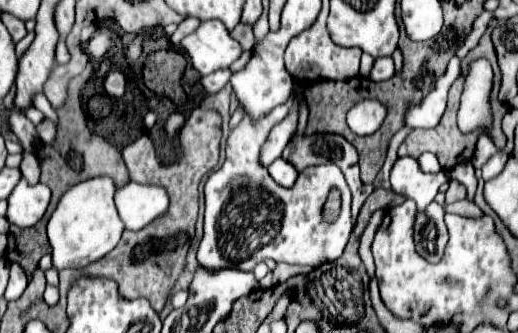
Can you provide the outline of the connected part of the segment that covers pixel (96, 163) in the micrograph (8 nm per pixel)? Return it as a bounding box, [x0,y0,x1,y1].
[36,90,129,214]

